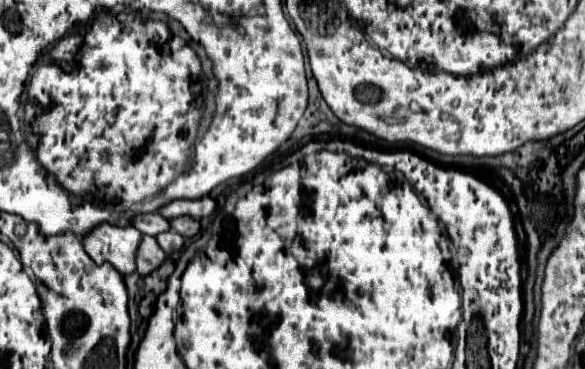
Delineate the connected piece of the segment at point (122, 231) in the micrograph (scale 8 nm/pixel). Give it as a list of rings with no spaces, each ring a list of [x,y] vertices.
[[[101,224],[93,236],[85,236],[83,248],[93,258],[95,264],[109,262],[119,274],[127,276],[135,272],[135,254],[143,234],[135,226],[119,228],[111,224]]]

